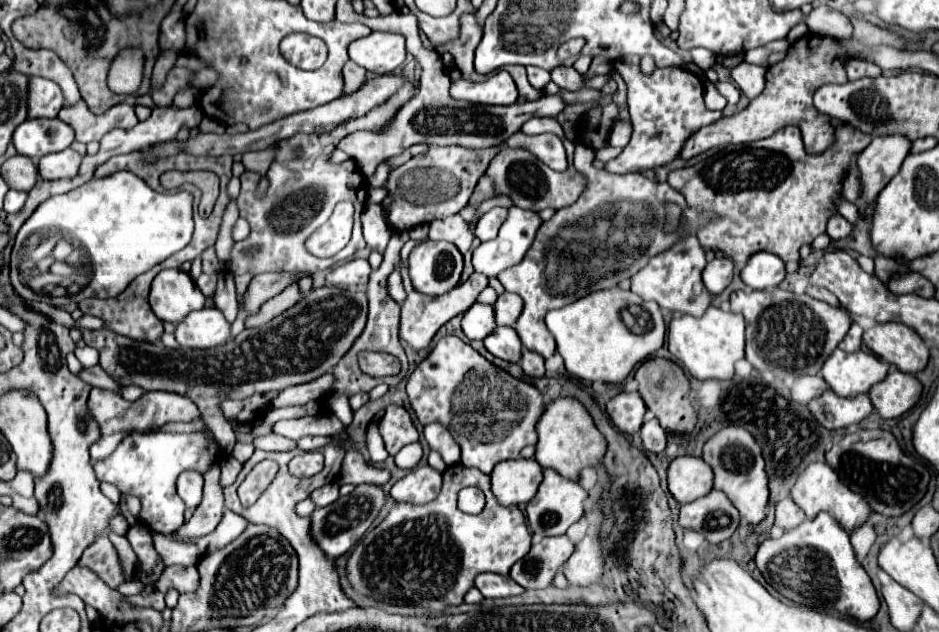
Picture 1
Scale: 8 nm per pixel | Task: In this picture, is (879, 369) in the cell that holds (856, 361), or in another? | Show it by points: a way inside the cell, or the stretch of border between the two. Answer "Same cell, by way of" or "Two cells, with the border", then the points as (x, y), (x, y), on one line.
Same cell, by way of (867, 364)

